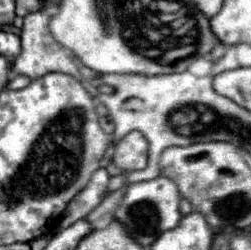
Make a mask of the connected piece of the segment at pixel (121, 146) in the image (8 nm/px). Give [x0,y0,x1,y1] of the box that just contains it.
[113,132,147,172]

